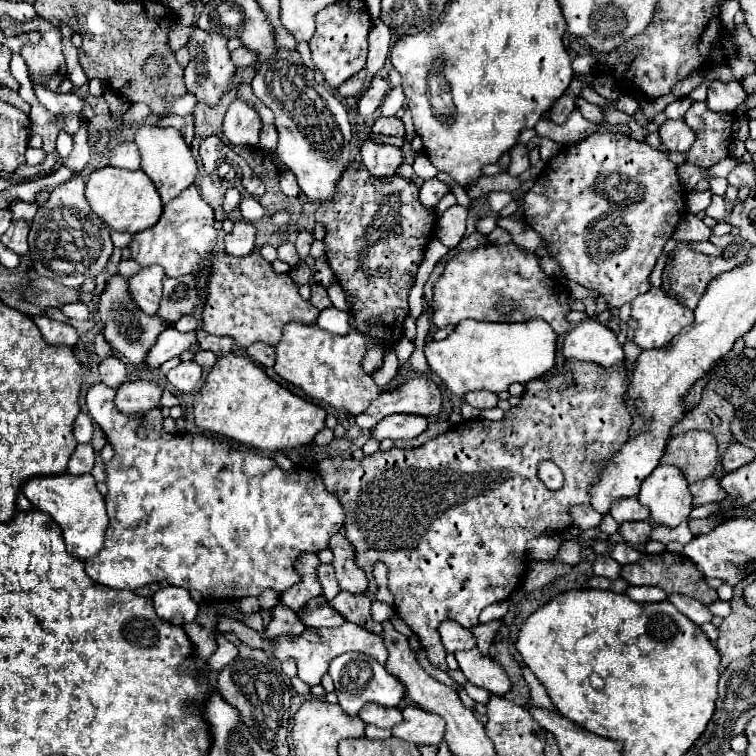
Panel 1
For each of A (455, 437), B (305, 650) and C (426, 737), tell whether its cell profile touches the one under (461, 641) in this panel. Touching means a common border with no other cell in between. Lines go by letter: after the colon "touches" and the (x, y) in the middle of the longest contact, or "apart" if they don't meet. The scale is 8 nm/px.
A: touches (439, 633)
B: apart
C: apart

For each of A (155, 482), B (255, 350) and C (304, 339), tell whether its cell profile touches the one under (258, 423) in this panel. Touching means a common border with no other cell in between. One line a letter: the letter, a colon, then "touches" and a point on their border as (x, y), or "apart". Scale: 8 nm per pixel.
A: touches (214, 436)
B: touches (255, 362)
C: touches (319, 404)

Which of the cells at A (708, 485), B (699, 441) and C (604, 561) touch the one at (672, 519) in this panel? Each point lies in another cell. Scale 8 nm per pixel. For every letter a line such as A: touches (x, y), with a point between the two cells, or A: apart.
A: touches (692, 495)
B: touches (677, 469)
C: apart

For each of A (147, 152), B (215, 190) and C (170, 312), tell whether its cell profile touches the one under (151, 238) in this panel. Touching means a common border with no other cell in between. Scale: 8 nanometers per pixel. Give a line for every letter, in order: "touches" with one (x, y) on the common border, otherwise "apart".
A: touches (179, 195)
B: touches (206, 202)
C: touches (181, 275)

